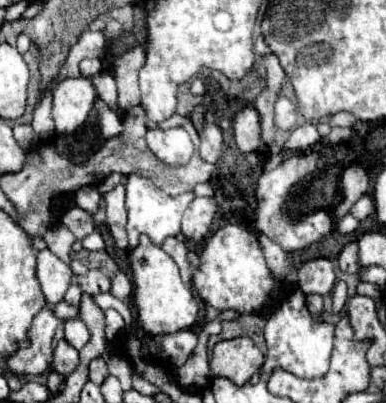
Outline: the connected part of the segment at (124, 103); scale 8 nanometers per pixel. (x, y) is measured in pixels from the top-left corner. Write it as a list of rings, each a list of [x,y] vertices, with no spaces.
[[[134,45],[122,57],[112,61],[116,83],[118,83],[118,105],[122,111],[136,107],[140,103],[140,87],[138,87],[138,73],[144,67],[146,55],[142,45]]]

